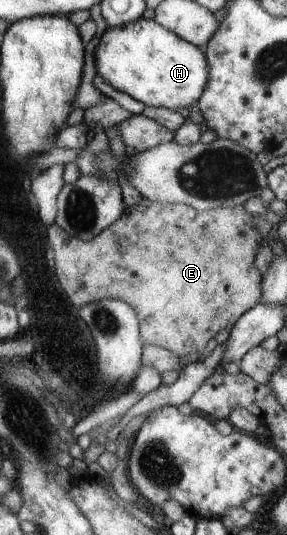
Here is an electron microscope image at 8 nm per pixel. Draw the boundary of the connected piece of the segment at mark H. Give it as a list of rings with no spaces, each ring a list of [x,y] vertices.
[[[145,18],[119,28],[108,28],[93,54],[95,70],[109,86],[154,108],[191,109],[201,100],[209,82],[209,64],[203,50]]]

